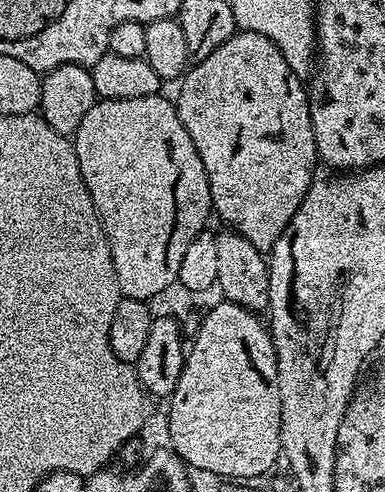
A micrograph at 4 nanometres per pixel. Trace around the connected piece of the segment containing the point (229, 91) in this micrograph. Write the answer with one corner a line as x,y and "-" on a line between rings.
236,31
235,35
230,36
225,43
217,46
209,58
198,61
182,77
179,88
179,100
177,99
177,111
201,162
207,171
209,186
211,187
211,206
216,217
220,216
224,220
224,225
230,226
234,231
239,232
253,246
257,246
260,252
267,254
271,249
280,243
279,239
284,239
285,233
290,229
291,220
297,214
301,202
305,198
307,188
313,179
311,167
317,164
317,153
315,151
315,135
313,134
313,122
311,121
311,102
308,89
304,81
298,74
291,69
289,62
285,62
283,51
280,50
269,38
265,38
256,32

